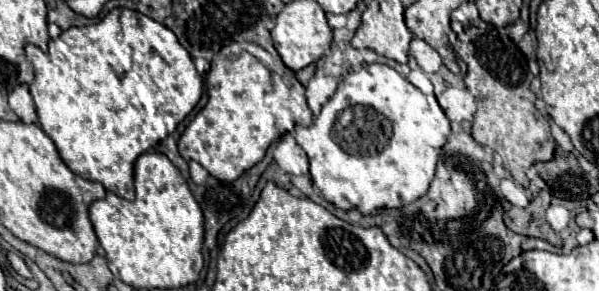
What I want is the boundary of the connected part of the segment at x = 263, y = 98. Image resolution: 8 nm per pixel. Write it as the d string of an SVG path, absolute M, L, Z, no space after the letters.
M233 41L213 57L207 75L207 105L193 117L179 138L179 153L183 159L193 159L203 165L219 181L235 181L241 173L259 163L267 147L283 133L294 133L295 125L310 126L313 113L305 101L305 87L297 81L295 73L275 59L261 45L247 41Z

